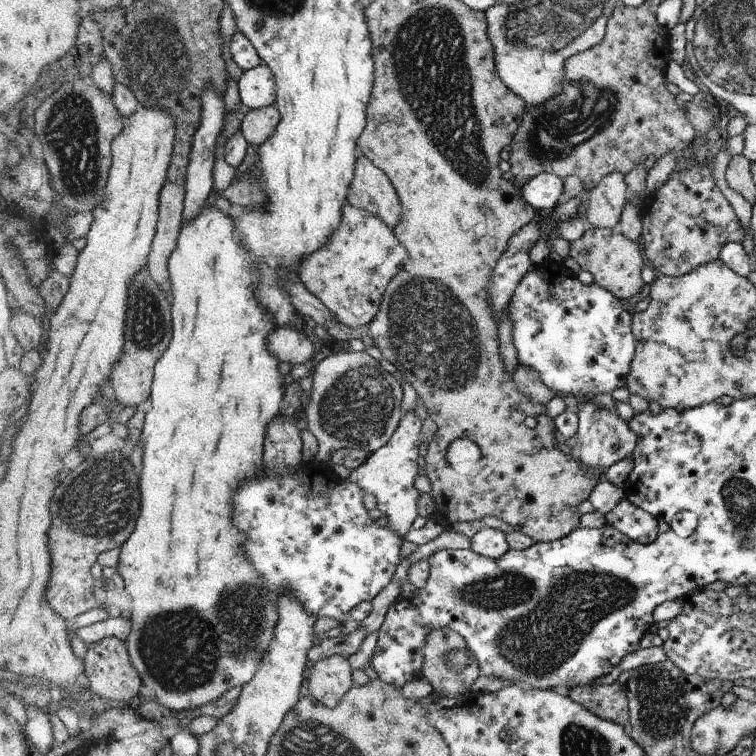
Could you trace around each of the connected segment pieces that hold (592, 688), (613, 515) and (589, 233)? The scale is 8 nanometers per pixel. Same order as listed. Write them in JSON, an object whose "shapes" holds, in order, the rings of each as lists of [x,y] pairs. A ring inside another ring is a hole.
{"shapes":[[[[618,681],[602,686],[590,684],[574,686],[566,690],[565,694],[599,718],[616,722],[622,727],[627,727],[629,723],[628,692]]],[[[622,498],[610,512],[605,515],[606,524],[616,528],[627,538],[641,544],[651,544],[658,537],[659,523],[653,515],[634,506],[627,498]]],[[[592,228],[584,232],[578,240],[569,243],[570,257],[580,265],[582,271],[592,274],[595,284],[604,287],[612,295],[627,302],[628,298],[636,296],[642,290],[644,282],[640,278],[640,270],[644,266],[644,256],[638,244],[628,240],[617,229]]]]}

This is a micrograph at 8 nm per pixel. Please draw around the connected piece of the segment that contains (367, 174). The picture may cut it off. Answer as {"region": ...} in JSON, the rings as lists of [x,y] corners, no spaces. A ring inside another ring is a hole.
{"region":[[[363,155],[358,158],[354,185],[349,187],[346,202],[377,215],[390,228],[396,226],[402,216],[398,194],[388,176]]]}

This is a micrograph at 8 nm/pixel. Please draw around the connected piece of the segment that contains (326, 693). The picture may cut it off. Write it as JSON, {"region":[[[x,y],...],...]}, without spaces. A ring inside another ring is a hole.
{"region":[[[333,655],[309,666],[308,693],[323,706],[336,708],[352,689],[352,668],[348,660]]]}

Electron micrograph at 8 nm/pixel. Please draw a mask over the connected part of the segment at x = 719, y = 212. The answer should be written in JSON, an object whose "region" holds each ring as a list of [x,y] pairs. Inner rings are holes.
{"region":[[[696,164],[690,170],[672,172],[670,180],[660,188],[653,196],[648,197],[642,208],[642,233],[644,240],[646,259],[648,264],[657,271],[659,276],[680,277],[706,262],[714,262],[719,259],[720,250],[728,242],[738,242],[745,238],[740,220],[734,214],[732,206],[724,198],[712,178],[713,164]]]}

